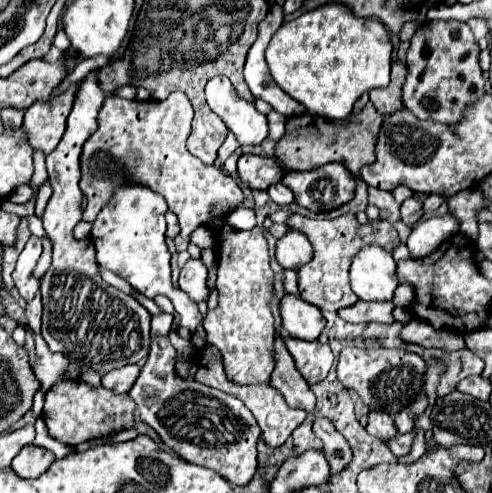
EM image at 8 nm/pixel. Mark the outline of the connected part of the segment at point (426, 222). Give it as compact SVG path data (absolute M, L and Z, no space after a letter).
M448 211L446 215L432 215L418 221L406 241L410 257L420 259L436 251L446 239L458 233L458 219Z

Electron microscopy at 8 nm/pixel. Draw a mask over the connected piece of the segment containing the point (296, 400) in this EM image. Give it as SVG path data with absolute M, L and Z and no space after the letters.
M276 331L274 335L274 373L272 373L270 385L274 385L286 397L286 403L290 407L306 409L308 413L314 411L314 405L316 405L314 393L310 391L310 385L294 367L292 355L288 353L280 331Z

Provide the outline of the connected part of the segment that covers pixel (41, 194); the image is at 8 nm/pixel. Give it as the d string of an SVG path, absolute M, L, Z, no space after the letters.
M49 179L39 188L36 198L35 215L39 218L42 217L44 209L48 200L52 195L52 187Z

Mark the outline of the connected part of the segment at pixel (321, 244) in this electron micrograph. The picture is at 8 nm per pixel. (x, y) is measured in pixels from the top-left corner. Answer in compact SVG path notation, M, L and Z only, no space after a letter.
M292 213L286 219L286 225L292 229L302 231L304 235L308 235L314 255L312 259L302 265L302 269L298 269L298 289L300 289L300 297L312 305L316 305L318 309L326 309L326 311L338 311L344 307L350 307L358 301L358 297L354 297L354 293L350 291L350 281L348 281L348 269L350 269L350 261L352 257L364 247L364 245L382 245L386 251L392 251L400 239L396 229L388 223L388 221L378 221L372 225L360 225L356 221L354 213L346 213L338 219L328 219L328 221L318 221L318 219L308 219L304 215Z

